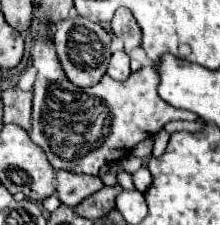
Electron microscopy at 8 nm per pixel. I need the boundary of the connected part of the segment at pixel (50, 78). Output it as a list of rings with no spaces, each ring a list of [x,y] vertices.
[[[46,24],[40,32],[40,54],[34,58],[38,70],[34,84],[34,110],[32,110],[32,132],[30,138],[38,144],[48,162],[56,170],[70,170],[76,174],[98,176],[100,168],[118,160],[120,154],[130,152],[138,142],[150,138],[164,124],[172,120],[196,122],[194,112],[178,110],[158,98],[158,74],[154,66],[146,66],[132,74],[126,82],[112,80],[108,74],[96,86],[78,88],[74,86],[60,66],[54,52],[52,28]]]

